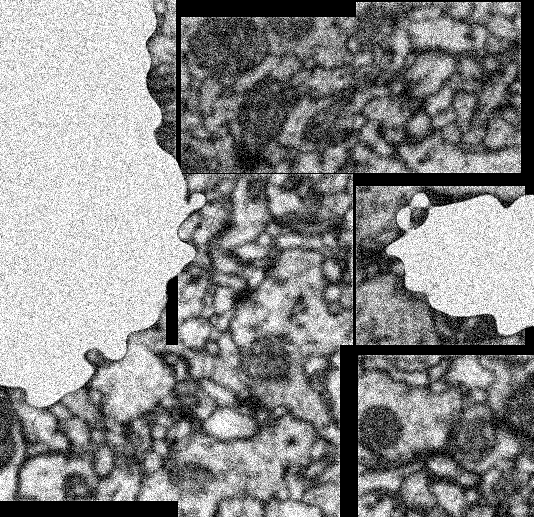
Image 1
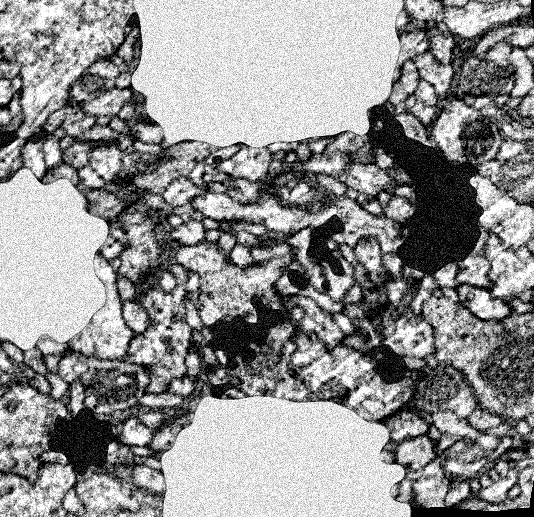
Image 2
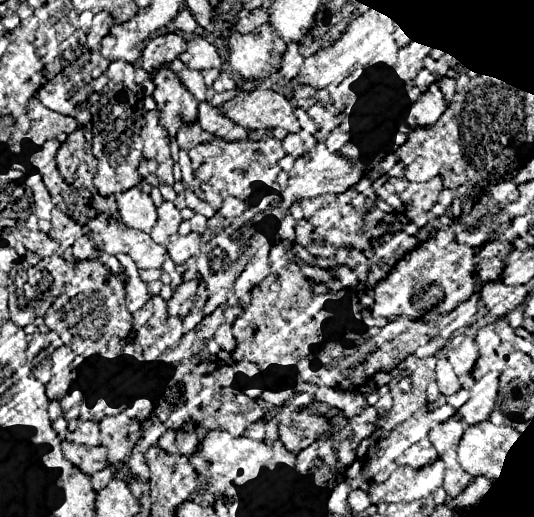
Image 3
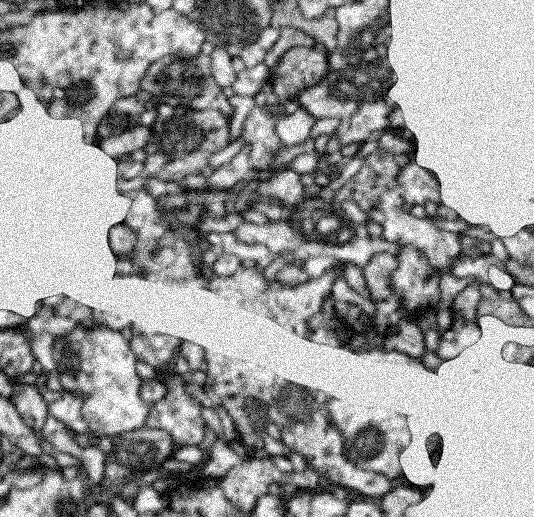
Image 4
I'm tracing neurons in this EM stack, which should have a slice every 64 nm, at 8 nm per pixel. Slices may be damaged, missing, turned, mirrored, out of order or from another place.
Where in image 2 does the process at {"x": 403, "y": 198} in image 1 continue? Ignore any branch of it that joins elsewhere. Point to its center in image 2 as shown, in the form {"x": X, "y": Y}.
{"x": 368, "y": 179}

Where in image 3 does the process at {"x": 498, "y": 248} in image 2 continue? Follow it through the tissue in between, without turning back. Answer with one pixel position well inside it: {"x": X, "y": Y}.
{"x": 405, "y": 69}

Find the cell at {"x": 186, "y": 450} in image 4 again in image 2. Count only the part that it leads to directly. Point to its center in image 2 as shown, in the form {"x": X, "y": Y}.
{"x": 185, "y": 387}

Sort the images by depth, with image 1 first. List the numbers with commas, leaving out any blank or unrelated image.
1, 3, 4, 2

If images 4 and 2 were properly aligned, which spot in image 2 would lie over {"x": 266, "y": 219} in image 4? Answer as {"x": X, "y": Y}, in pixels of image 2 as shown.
{"x": 237, "y": 191}

